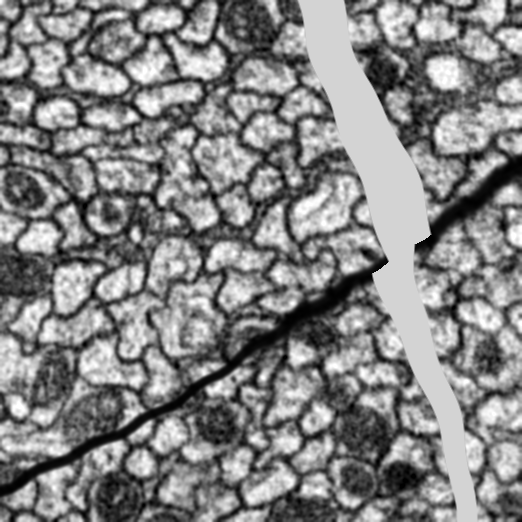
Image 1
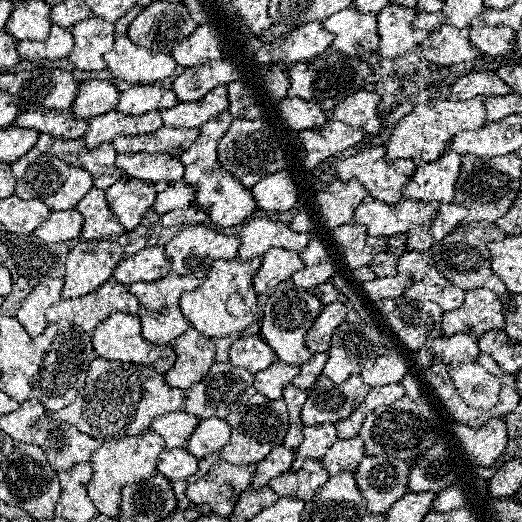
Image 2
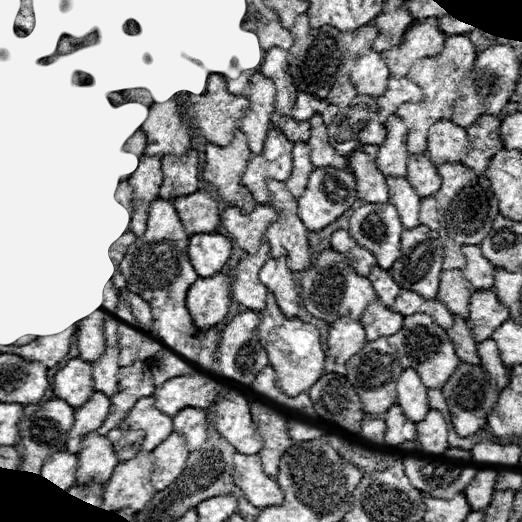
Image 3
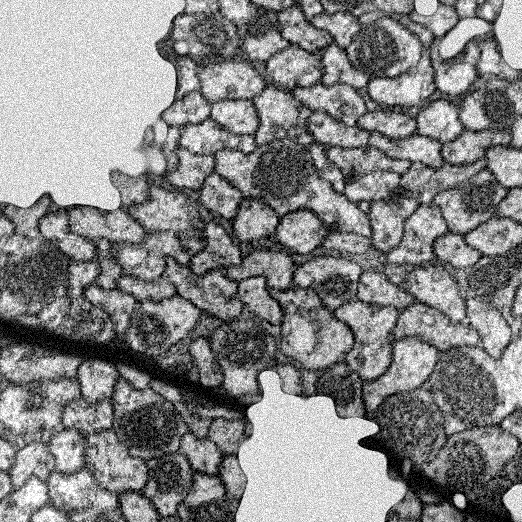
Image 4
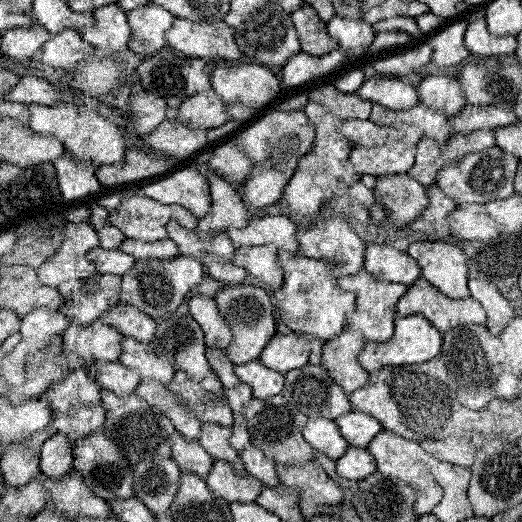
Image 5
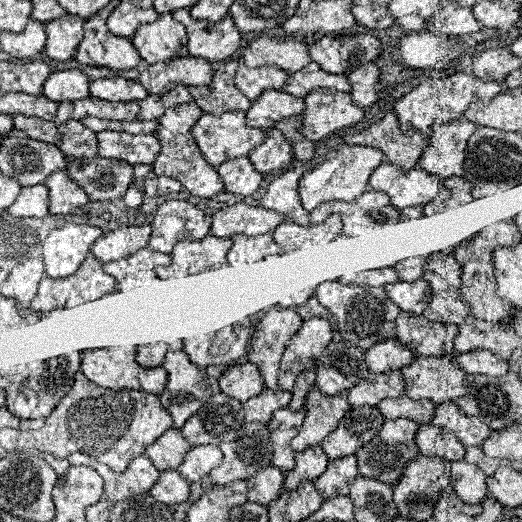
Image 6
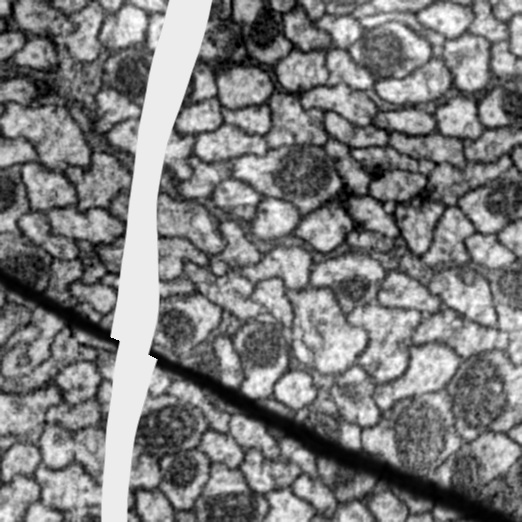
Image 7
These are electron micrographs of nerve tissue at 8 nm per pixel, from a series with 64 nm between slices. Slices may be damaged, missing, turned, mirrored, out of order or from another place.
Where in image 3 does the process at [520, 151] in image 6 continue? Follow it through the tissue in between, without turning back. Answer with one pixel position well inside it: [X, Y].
[255, 21]

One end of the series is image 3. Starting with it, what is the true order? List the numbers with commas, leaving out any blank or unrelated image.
3, 4, 7, 2, 5, 1, 6

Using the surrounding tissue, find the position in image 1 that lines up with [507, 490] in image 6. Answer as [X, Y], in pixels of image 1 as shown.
[506, 460]

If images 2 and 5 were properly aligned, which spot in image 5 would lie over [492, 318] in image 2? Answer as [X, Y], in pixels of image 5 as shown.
[9, 295]

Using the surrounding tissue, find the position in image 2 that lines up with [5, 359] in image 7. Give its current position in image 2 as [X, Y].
[495, 387]

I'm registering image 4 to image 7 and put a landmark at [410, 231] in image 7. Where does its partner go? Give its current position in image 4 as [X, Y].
[384, 228]

